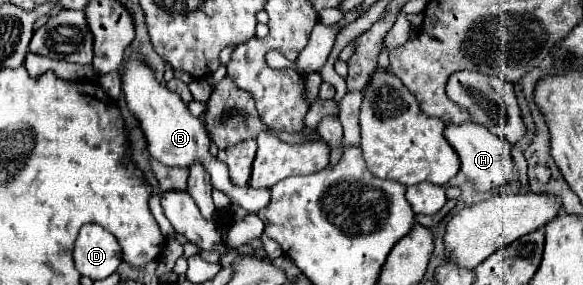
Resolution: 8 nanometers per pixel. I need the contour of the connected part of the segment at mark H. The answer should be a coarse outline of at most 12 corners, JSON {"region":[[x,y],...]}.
{"region":[[474,122],[446,126],[478,192],[512,180],[511,143]]}

